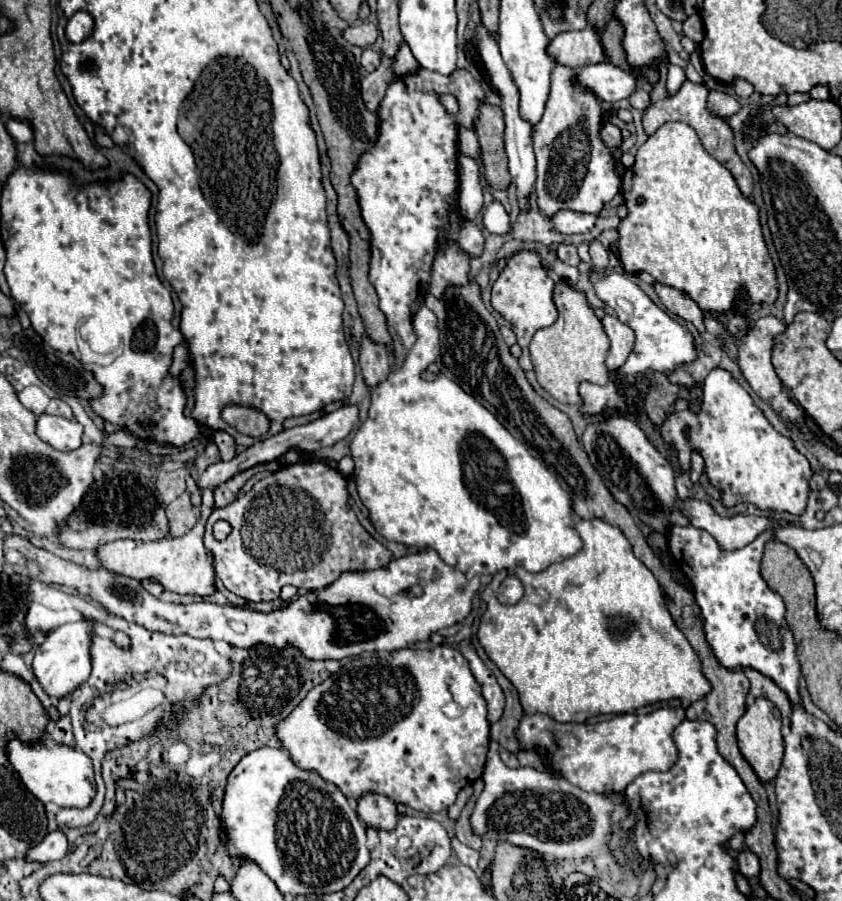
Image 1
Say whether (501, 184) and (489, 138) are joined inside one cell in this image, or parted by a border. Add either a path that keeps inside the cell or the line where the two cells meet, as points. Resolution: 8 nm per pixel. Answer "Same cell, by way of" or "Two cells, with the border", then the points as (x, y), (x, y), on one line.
Same cell, by way of (502, 161)

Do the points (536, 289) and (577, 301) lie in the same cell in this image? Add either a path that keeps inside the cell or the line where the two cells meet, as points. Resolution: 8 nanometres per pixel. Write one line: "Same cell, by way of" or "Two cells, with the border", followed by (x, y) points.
Two cells, with the border (533, 369), (529, 350), (531, 340), (535, 332), (538, 332), (541, 328), (551, 326), (558, 318), (558, 310), (553, 300), (553, 290), (556, 284)

